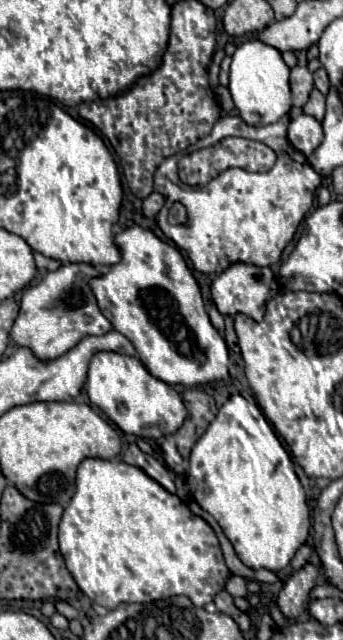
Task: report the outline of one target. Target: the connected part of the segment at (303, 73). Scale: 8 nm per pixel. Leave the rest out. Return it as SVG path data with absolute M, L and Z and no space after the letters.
M296 66L290 72L290 90L292 90L292 102L294 106L304 106L308 102L308 96L314 88L312 72L306 66Z

